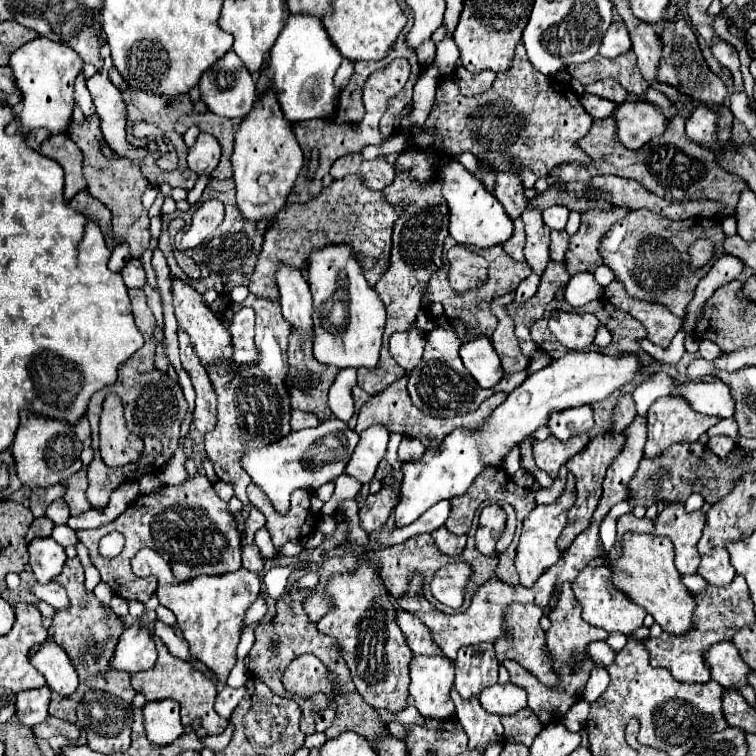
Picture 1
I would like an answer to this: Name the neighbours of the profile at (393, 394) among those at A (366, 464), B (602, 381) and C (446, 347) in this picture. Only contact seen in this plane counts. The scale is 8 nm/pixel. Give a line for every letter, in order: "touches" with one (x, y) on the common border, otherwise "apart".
A: touches (374, 425)
B: touches (442, 441)
C: touches (417, 406)

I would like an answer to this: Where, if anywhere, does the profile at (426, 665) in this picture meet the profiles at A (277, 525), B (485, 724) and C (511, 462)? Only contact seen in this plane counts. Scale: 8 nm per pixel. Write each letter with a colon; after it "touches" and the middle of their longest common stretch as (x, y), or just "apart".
A: apart
B: touches (452, 701)
C: apart

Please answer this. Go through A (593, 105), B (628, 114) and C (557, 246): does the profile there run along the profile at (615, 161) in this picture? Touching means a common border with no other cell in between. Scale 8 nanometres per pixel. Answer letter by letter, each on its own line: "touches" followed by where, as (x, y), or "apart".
A: touches (602, 118)
B: touches (641, 146)
C: apart

